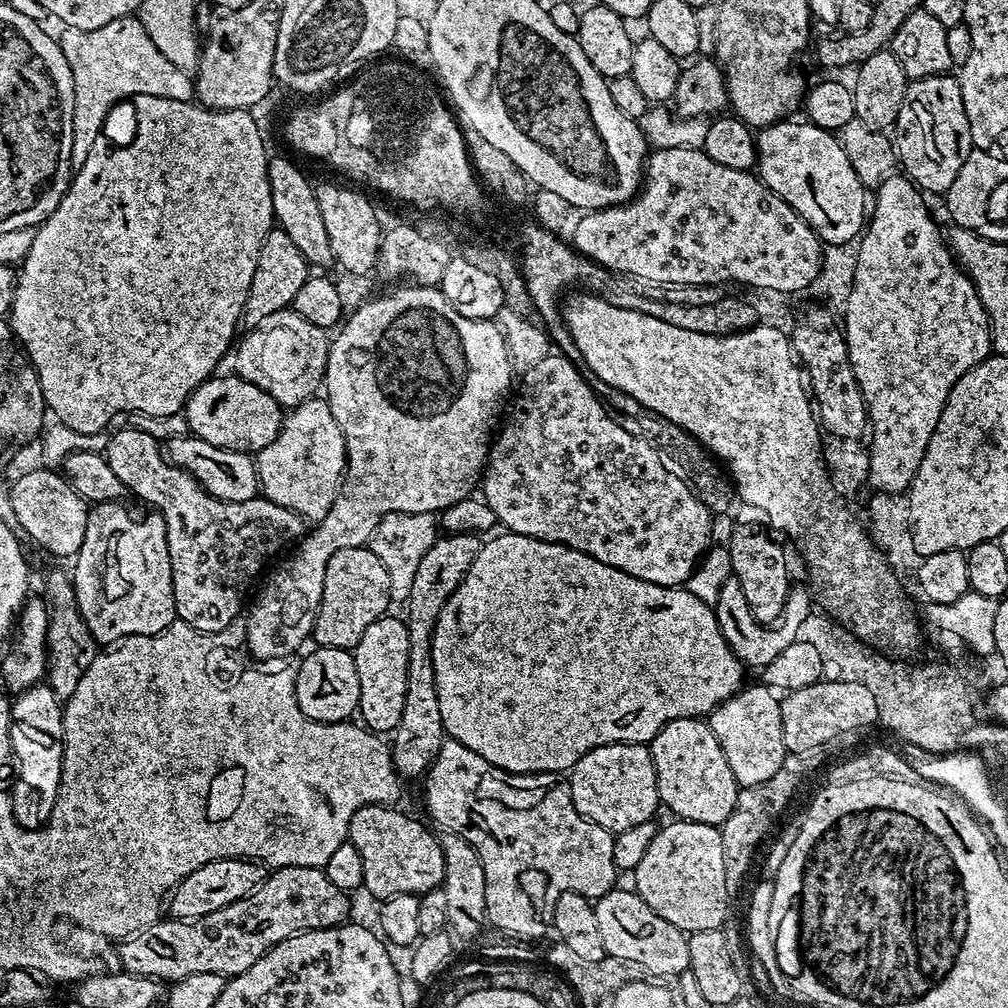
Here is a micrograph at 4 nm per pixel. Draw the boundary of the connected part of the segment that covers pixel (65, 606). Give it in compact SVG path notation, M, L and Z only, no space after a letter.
M56 572L49 578L48 596L51 620L48 625L46 683L52 687L61 702L66 702L74 694L82 674L86 674L90 662L96 656L98 645L90 634L86 622L80 616L80 611L76 609L76 595L72 589L72 581L65 573L63 576L62 573Z

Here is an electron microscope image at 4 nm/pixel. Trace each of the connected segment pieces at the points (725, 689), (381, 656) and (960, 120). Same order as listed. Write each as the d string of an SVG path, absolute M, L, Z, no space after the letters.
M515 534L503 535L493 535L491 537L493 540L489 544L488 541L481 543L478 558L474 558L474 562L470 566L466 578L458 586L458 590L442 606L440 617L436 623L436 629L432 635L432 665L434 666L434 674L436 675L438 710L442 710L444 730L451 739L462 742L462 746L474 750L474 754L482 754L482 758L486 758L486 762L490 762L494 766L498 766L507 772L558 772L564 774L572 769L587 752L594 750L598 746L606 746L607 744L651 745L652 740L658 734L658 730L662 730L664 724L674 722L678 718L690 718L691 716L697 718L707 717L723 700L730 699L735 692L740 691L742 685L745 683L745 665L741 664L738 657L732 653L730 646L726 642L726 638L722 638L722 630L716 621L716 613L713 605L694 598L694 594L690 594L687 587L677 586L675 588L667 588L666 586L658 586L654 582L642 582L642 578L634 578L614 566L606 566L606 562L598 562L598 558L594 558L585 552L568 548L565 544L551 544L545 540L535 540L529 536L517 536Z
M385 614L370 622L370 627L362 634L354 649L360 691L358 716L361 716L359 719L363 727L377 734L395 732L398 718L402 718L402 705L406 702L406 666L410 654L408 625L401 617L399 620L392 615Z
M945 74L911 81L898 110L895 132L894 151L903 175L925 194L947 194L973 149L959 79Z

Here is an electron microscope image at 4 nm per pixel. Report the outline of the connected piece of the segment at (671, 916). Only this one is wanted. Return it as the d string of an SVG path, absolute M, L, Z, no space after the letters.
M679 818L671 822L673 824L661 827L650 846L646 846L646 854L642 854L642 862L638 862L634 870L634 891L659 916L666 918L666 922L678 926L685 934L723 929L730 897L726 890L719 827Z

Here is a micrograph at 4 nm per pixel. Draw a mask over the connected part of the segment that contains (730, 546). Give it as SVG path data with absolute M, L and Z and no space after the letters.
M748 524L733 530L732 541L727 541L726 547L732 563L732 576L738 586L742 586L742 594L746 594L746 606L750 606L757 624L775 624L786 606L790 587L787 554L766 533Z

